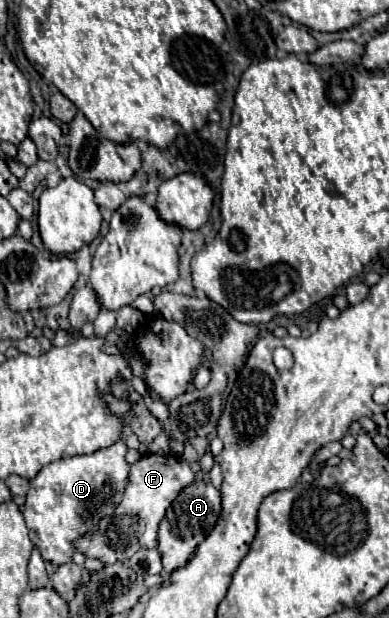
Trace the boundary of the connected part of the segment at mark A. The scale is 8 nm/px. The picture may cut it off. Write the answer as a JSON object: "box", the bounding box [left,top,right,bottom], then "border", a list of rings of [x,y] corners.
{"box":[157,481,221,573],"border":[[[197,481],[185,487],[177,495],[177,499],[171,505],[171,511],[175,513],[177,519],[177,535],[167,533],[167,517],[165,517],[159,527],[159,547],[157,547],[163,559],[163,571],[167,573],[173,573],[177,567],[183,567],[191,559],[193,551],[197,549],[197,543],[201,543],[201,539],[205,539],[205,535],[211,531],[213,523],[217,523],[221,513],[221,493],[211,483]]]}

